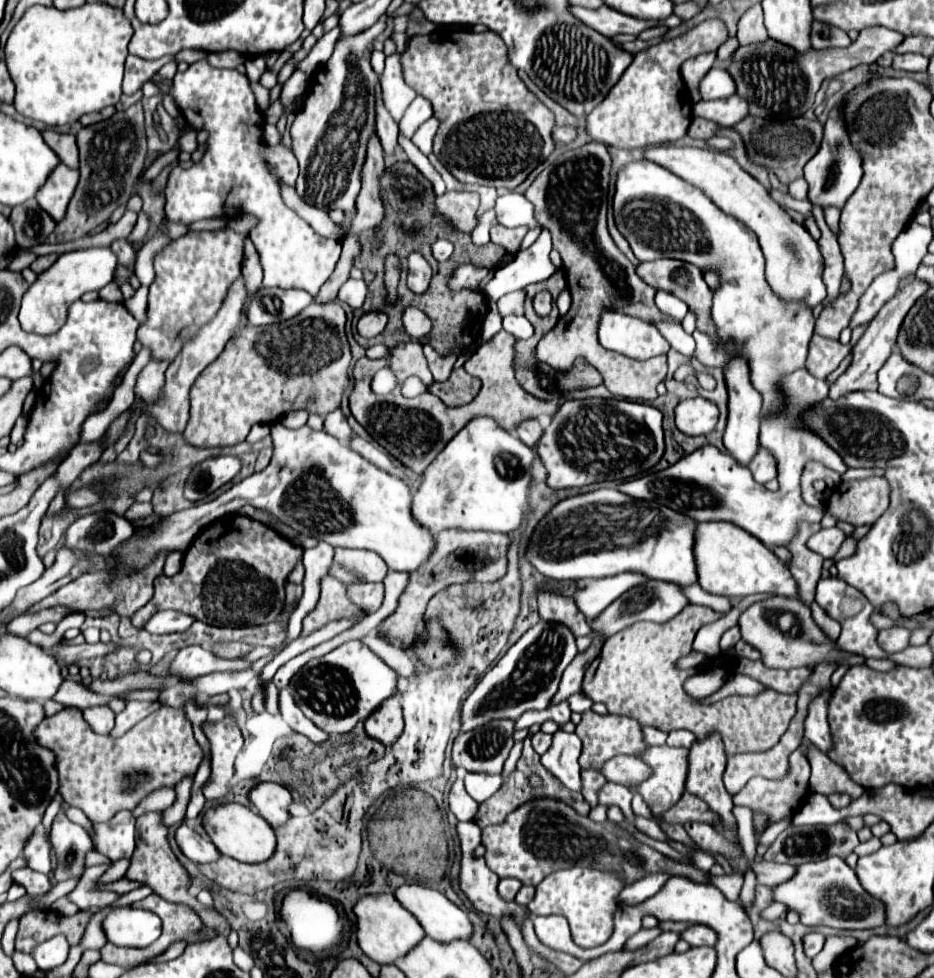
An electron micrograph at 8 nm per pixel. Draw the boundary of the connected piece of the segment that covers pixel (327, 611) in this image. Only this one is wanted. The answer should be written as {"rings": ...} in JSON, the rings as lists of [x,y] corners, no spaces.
{"rings":[[[328,575],[322,579],[322,591],[320,591],[316,609],[304,619],[302,637],[326,627],[328,621],[336,621],[342,617],[348,619],[348,617],[358,617],[358,615],[360,615],[360,609],[352,601],[348,601],[344,585]]]}

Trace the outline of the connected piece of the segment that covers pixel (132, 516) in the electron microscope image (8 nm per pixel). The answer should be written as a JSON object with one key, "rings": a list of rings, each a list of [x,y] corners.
{"rings":[[[151,502],[135,503],[128,509],[126,519],[133,521],[139,518],[147,517],[153,513],[153,506]]]}

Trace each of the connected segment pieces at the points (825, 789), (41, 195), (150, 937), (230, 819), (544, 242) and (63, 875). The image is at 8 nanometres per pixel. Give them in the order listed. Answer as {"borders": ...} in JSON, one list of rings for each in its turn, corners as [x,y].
{"borders":[[[[806,739],[802,743],[808,743],[808,747],[810,747],[810,751],[808,751],[811,767],[810,787],[816,793],[830,795],[834,791],[838,791],[838,793],[852,795],[852,799],[858,799],[864,793],[862,785],[852,783],[852,779],[846,775],[846,771],[842,767],[838,767],[828,755],[818,751]]],[[[58,165],[52,175],[48,177],[48,181],[42,185],[42,189],[38,191],[36,199],[40,203],[40,207],[58,223],[64,219],[66,215],[66,207],[70,203],[70,199],[74,197],[74,191],[78,187],[78,179],[80,173],[66,167],[66,165]]],[[[118,907],[104,919],[110,943],[120,947],[148,947],[160,937],[160,919],[152,911]]],[[[226,803],[218,805],[214,809],[208,809],[202,817],[202,823],[206,827],[206,833],[218,847],[218,851],[226,857],[234,857],[242,863],[264,863],[274,855],[276,847],[276,835],[268,821],[264,821],[260,815],[252,813],[250,807],[238,805],[238,803]]],[[[542,229],[540,237],[524,251],[518,251],[514,255],[514,261],[506,263],[504,267],[498,267],[490,283],[484,287],[484,295],[490,303],[498,301],[502,295],[524,289],[532,283],[548,279],[556,267],[550,261],[552,251],[552,235],[548,229]]],[[[70,805],[62,807],[62,813],[56,815],[52,823],[52,845],[58,855],[58,869],[54,871],[56,881],[64,881],[74,875],[82,875],[84,871],[84,855],[88,849],[92,849],[92,839],[88,831],[76,823],[72,823],[66,817],[66,809]]]]}

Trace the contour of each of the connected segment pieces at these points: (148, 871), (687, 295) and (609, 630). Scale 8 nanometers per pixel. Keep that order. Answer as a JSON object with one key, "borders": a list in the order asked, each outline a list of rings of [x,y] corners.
{"borders":[[[[156,811],[156,813],[144,813],[136,819],[136,851],[130,859],[130,867],[126,871],[126,877],[132,879],[132,881],[140,881],[140,883],[146,883],[154,889],[154,893],[158,893],[160,897],[164,899],[170,899],[170,903],[184,903],[184,905],[190,905],[198,911],[198,915],[202,917],[202,921],[210,927],[216,927],[220,935],[228,935],[230,933],[230,925],[226,923],[226,919],[220,915],[220,913],[214,913],[214,911],[208,911],[204,909],[196,897],[188,895],[188,875],[186,875],[186,869],[178,863],[176,855],[172,853],[170,849],[170,843],[168,843],[168,827],[162,823],[162,811]]],[[[664,257],[664,259],[650,261],[650,263],[640,263],[640,265],[636,267],[636,273],[638,273],[648,285],[652,285],[654,289],[668,291],[668,293],[680,297],[682,301],[686,301],[688,307],[698,313],[698,329],[714,335],[714,325],[712,325],[712,321],[710,321],[712,291],[710,291],[710,287],[706,285],[706,281],[704,281],[704,277],[702,277],[702,271],[700,271],[698,267],[694,267],[692,263],[686,263],[686,261],[666,259],[666,257]]],[[[648,579],[644,585],[638,585],[630,591],[626,591],[618,601],[614,601],[598,619],[592,623],[592,633],[602,631],[604,637],[610,637],[618,633],[622,627],[628,627],[636,621],[654,621],[654,623],[666,623],[674,615],[678,615],[690,601],[686,599],[684,591],[676,583],[666,583],[666,581],[652,581]]]]}

